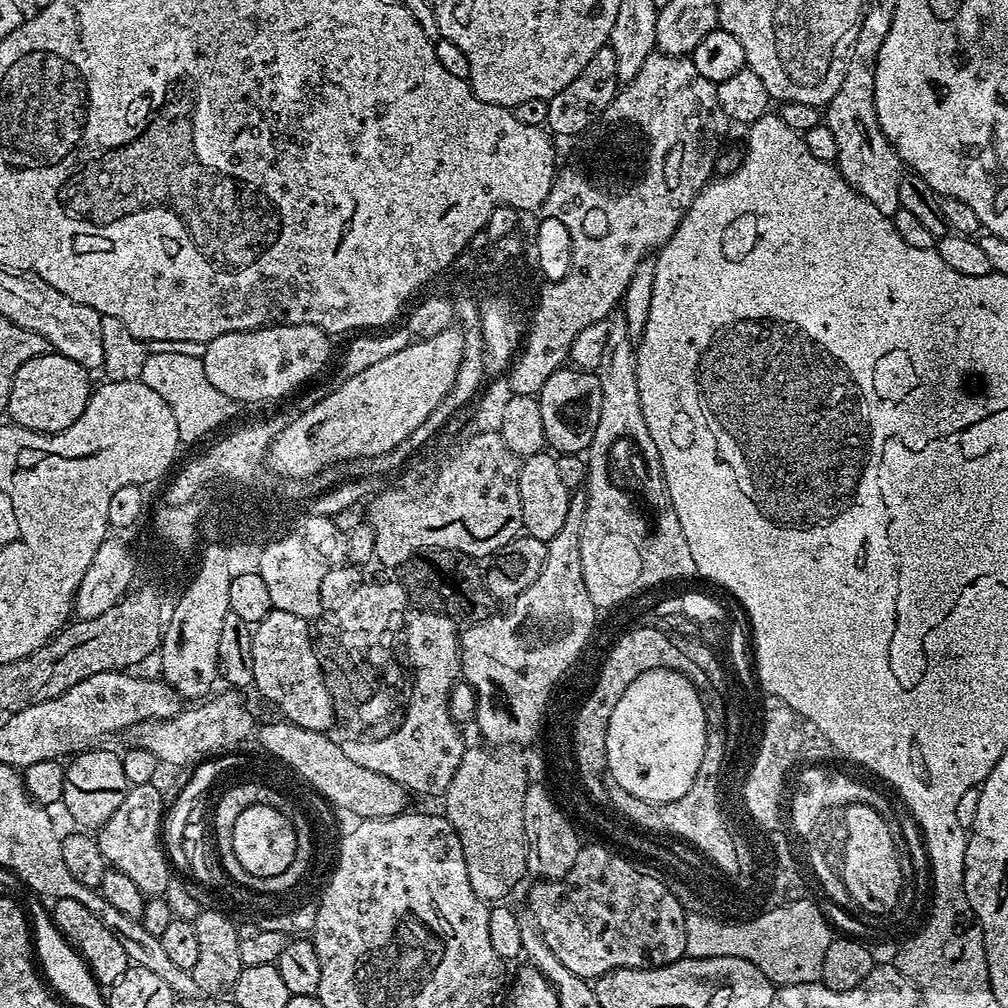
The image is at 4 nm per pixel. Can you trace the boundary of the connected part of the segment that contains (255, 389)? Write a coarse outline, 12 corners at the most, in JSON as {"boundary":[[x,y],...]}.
{"boundary":[[269,324],[206,344],[206,378],[241,405],[291,397],[329,333]]}

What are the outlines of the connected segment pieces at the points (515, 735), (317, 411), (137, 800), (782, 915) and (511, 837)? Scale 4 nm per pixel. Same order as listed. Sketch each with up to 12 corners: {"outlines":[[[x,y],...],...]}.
{"outlines":[[[587,497],[509,616],[460,641],[474,724],[532,739],[552,681],[596,628]],[[451,326],[340,380],[272,441],[306,479],[393,450],[454,386]],[[152,784],[98,829],[104,859],[145,897],[174,879],[162,825],[166,799]],[[810,898],[748,927],[686,915],[687,955],[746,958],[777,986],[821,979]],[[465,747],[442,793],[474,894],[528,870],[516,760]]]}

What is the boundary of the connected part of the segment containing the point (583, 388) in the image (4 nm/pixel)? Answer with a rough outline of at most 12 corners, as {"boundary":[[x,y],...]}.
{"boundary":[[554,370],[538,397],[553,453],[587,453],[602,414],[595,372]]}

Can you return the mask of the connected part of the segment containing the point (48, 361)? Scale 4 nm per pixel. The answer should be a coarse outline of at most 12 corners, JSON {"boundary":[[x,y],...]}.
{"boundary":[[55,350],[14,374],[7,419],[49,434],[82,418],[89,369]]}

